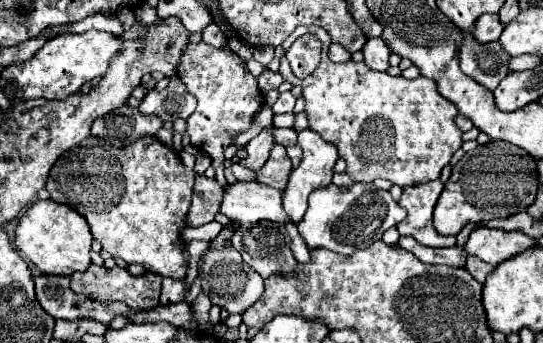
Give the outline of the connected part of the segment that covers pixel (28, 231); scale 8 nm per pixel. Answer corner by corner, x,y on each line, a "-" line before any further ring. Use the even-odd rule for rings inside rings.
36,200
22,216
16,228
16,248
38,266
42,274
72,276
90,266
92,232
86,220
66,204
54,200

